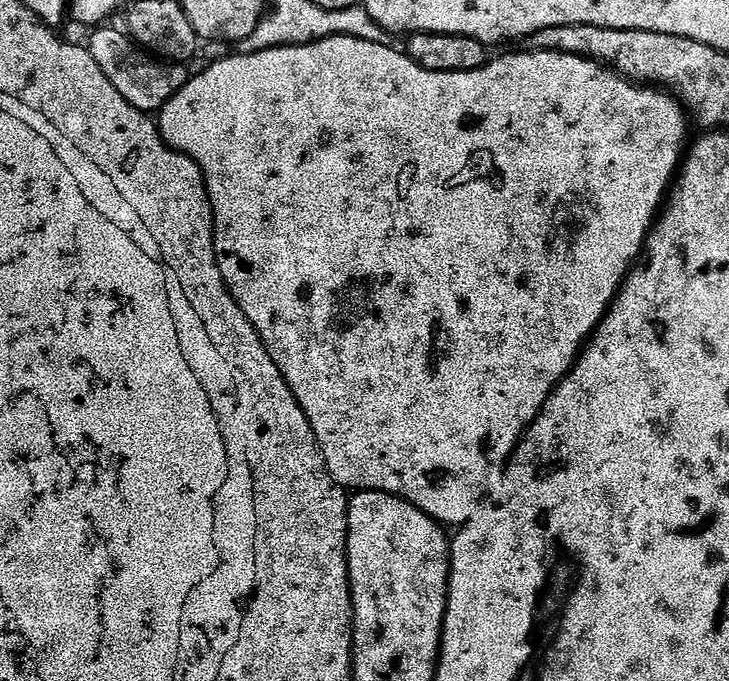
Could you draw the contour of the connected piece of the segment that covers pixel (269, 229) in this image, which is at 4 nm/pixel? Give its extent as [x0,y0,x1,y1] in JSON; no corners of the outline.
[158,36,690,526]

